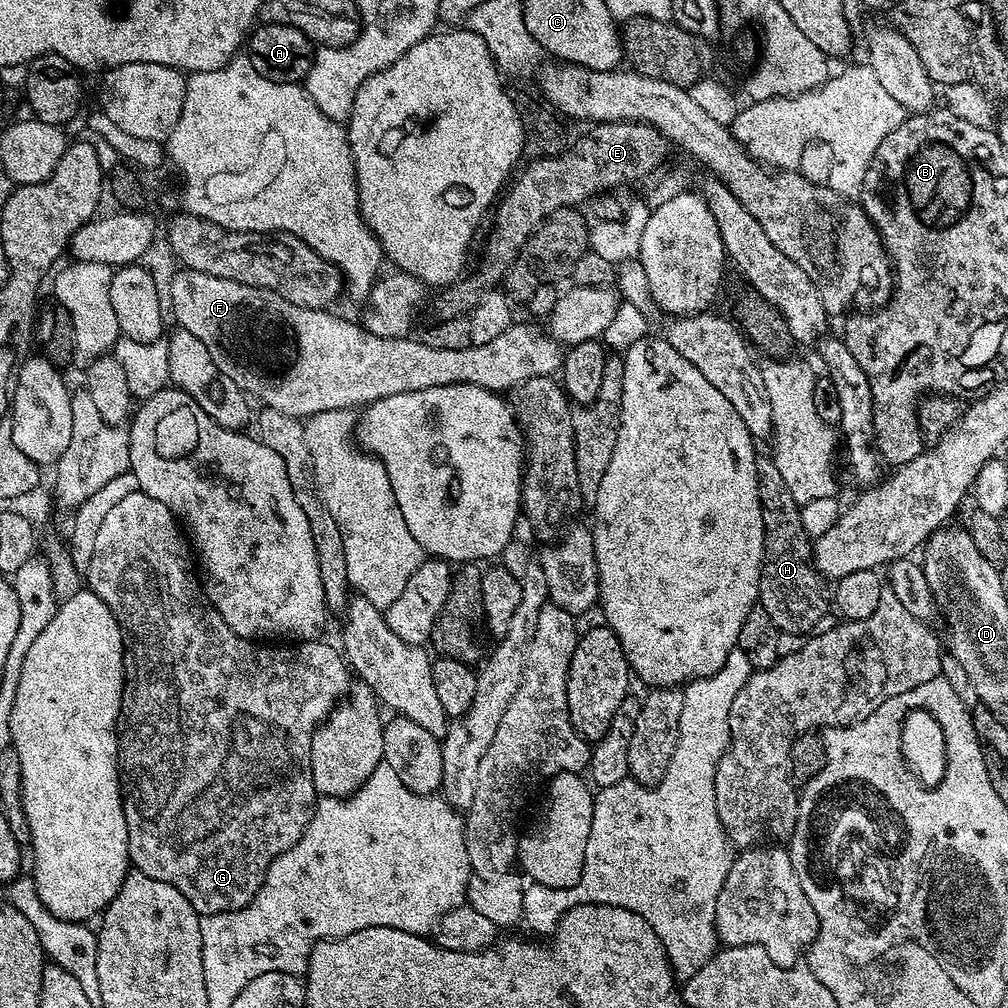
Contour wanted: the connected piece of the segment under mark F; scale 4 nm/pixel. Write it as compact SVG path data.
M193 268L180 270L180 273L172 280L172 312L176 315L177 321L175 323L179 327L190 330L190 334L194 334L194 338L199 338L202 342L206 342L206 346L210 350L210 358L214 358L214 366L218 366L218 370L222 370L222 374L226 374L226 378L231 378L249 397L255 398L257 396L261 400L259 402L261 405L274 410L282 410L282 414L290 414L297 418L307 418L319 412L338 410L339 408L360 410L369 404L386 398L390 394L406 394L410 390L430 390L430 386L469 384L470 386L482 386L491 392L504 394L513 388L517 388L519 384L526 382L530 378L555 377L564 365L565 349L554 337L548 335L543 327L535 328L532 324L514 322L498 338L481 344L472 343L466 350L438 350L435 346L426 346L420 343L419 339L416 338L402 340L398 338L378 338L378 334L370 334L359 323L351 324L350 321L343 320L340 316L331 316L331 311L318 308L299 308L290 302L286 302L286 298L282 298L276 292L271 292L265 288L246 286L242 282L214 278L214 274L206 274Z

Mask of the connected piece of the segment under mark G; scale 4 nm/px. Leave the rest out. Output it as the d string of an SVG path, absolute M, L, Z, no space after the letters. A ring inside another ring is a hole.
M141 491L127 495L118 506L111 507L110 514L103 519L102 526L95 535L94 554L91 555L86 571L86 588L87 591L98 594L98 598L102 598L106 606L110 606L110 614L114 614L124 639L124 689L120 703L118 739L120 794L124 797L131 867L142 874L150 874L150 878L158 878L158 882L174 886L174 890L186 894L190 906L194 906L194 910L200 913L201 917L206 917L245 908L254 898L254 894L258 894L270 862L274 862L278 854L295 846L308 828L318 799L310 766L310 742L316 729L327 720L328 713L349 691L350 669L341 649L323 644L323 639L320 638L306 640L295 646L265 646L234 634L234 630L226 626L222 614L218 614L215 606L208 601L201 577L190 555L189 541L182 528L180 533L179 527L181 528L181 525L172 515L172 511L162 506L158 498L150 498L150 494Z

